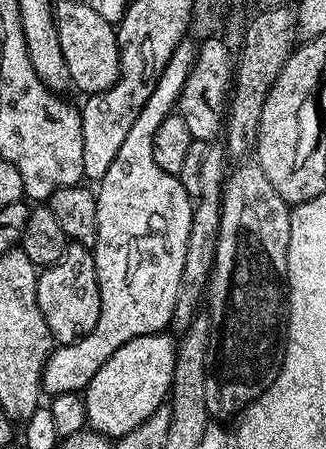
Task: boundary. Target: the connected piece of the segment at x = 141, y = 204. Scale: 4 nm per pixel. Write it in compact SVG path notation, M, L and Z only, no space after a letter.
M183 54L177 55L169 62L166 70L159 76L156 88L146 102L142 114L138 114L130 134L126 134L126 142L122 142L118 158L110 162L110 170L106 170L102 181L104 192L96 192L94 255L96 277L100 283L98 322L94 330L90 330L90 334L80 337L79 340L61 343L45 360L42 388L47 395L48 392L52 396L60 396L63 392L79 393L87 388L90 378L98 374L106 358L110 358L110 354L114 354L118 346L139 336L163 333L171 325L174 306L180 293L180 279L186 258L186 242L190 238L194 200L184 189L183 179L179 175L162 170L162 166L154 162L152 136L158 130L158 126L162 126L164 119L173 115L180 99L180 91L188 77L189 67L189 57L186 58Z

